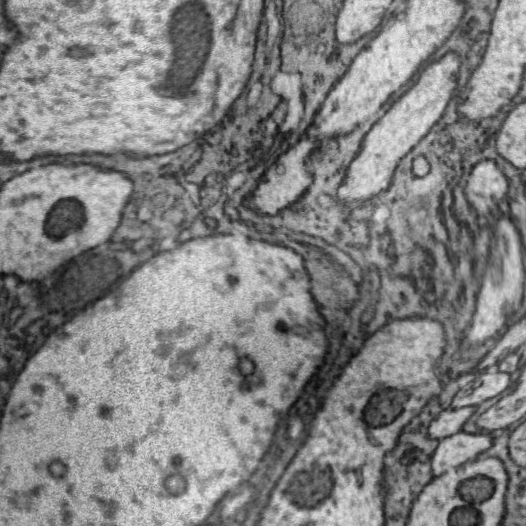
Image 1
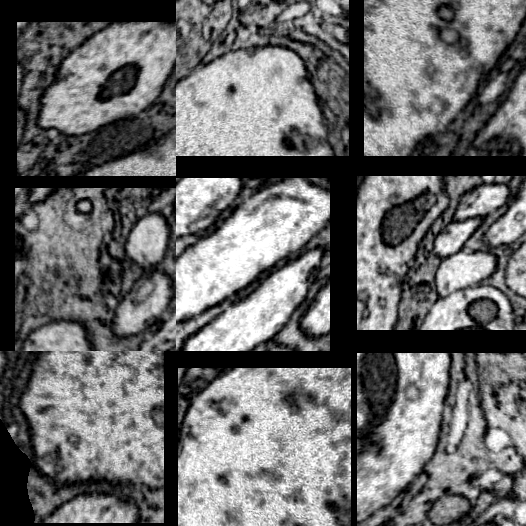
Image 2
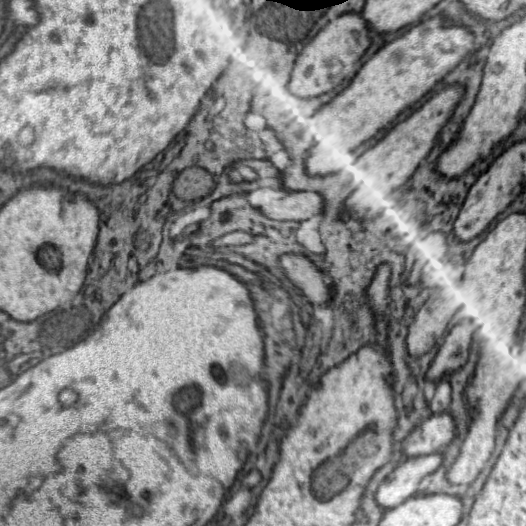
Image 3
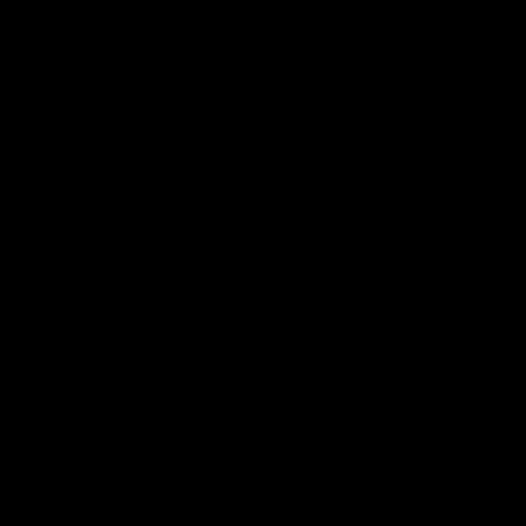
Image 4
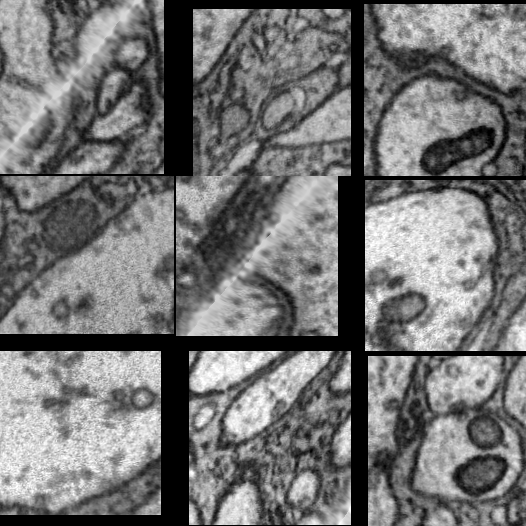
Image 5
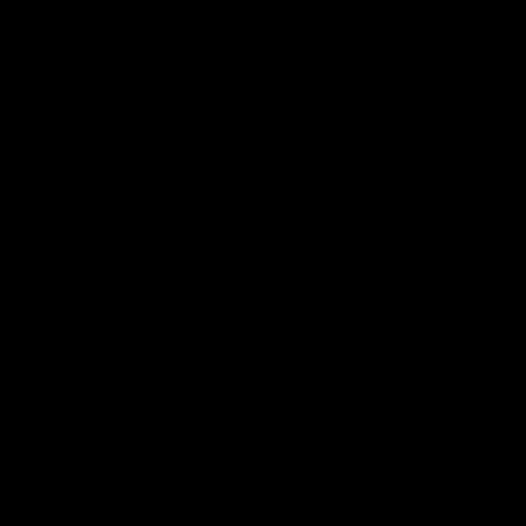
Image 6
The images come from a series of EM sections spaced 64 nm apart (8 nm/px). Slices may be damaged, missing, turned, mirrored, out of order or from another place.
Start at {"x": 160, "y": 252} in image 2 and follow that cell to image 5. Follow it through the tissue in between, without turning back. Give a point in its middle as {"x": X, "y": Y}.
{"x": 304, "y": 490}

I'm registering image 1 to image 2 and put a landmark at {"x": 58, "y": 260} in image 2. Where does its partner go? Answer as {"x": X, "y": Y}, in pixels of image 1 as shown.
{"x": 415, "y": 234}

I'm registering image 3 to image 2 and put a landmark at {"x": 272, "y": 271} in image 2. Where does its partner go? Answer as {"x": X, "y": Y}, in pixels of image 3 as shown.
{"x": 395, "y": 125}

